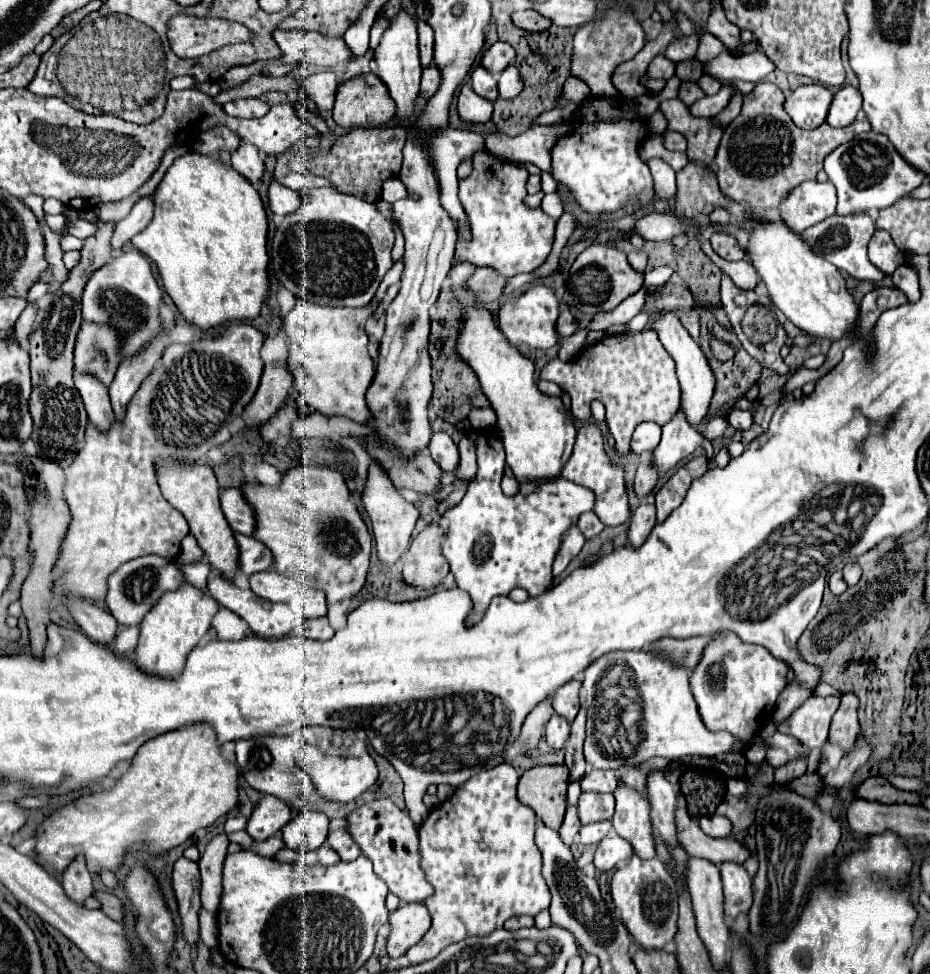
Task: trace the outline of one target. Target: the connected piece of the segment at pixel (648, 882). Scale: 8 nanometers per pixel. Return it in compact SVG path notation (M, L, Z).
M632 857L630 863L612 877L612 899L628 933L642 949L662 949L666 943L674 941L678 929L678 887L660 859L642 861Z

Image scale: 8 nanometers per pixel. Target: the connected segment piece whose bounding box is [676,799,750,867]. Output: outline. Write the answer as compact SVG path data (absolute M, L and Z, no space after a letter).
M682 799L678 801L678 807L676 807L676 825L678 825L678 841L688 851L690 857L702 857L702 859L714 861L714 865L718 867L724 861L736 861L738 865L742 865L750 857L750 849L744 847L742 843L730 837L714 839L702 833L702 829L698 827L698 821L688 815Z

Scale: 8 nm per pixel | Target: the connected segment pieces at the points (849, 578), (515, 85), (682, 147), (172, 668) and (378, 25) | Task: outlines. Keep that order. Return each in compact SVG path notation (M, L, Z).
M846 563L844 569L842 569L842 573L844 573L844 581L848 585L856 585L858 579L860 579L860 575L862 575L862 569L860 569L858 563Z
M514 65L506 67L498 77L498 91L502 99L514 99L522 91L522 77Z
M664 131L664 147L670 151L686 151L686 141L682 133L676 131Z
M182 585L180 589L166 593L156 607L144 617L144 623L140 623L140 641L134 651L134 665L148 675L164 677L164 679L176 679L184 671L188 653L200 643L200 639L208 633L210 621L218 611L218 603L202 593L200 589L188 585Z
M377 17L370 30L369 47L376 49L380 43L383 33L390 26L391 20L385 17Z

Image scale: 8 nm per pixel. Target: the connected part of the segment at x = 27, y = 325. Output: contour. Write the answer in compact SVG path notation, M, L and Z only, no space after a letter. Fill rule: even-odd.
M30 303L30 305L24 309L22 314L20 314L15 323L15 338L24 348L27 348L29 345L28 336L32 332L32 321L34 321L36 309L38 309L38 307L36 307L34 303Z

